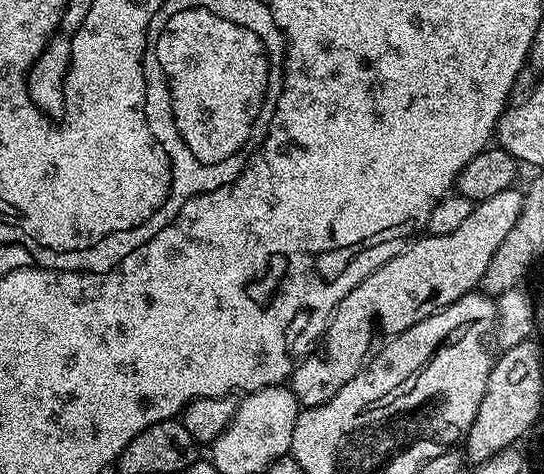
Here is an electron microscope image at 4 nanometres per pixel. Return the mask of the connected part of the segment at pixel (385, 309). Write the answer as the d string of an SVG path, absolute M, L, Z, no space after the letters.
M513 186L502 190L502 194L494 194L494 198L479 201L473 207L470 218L466 218L466 222L462 222L462 226L458 226L458 230L450 234L437 236L424 234L413 239L407 248L402 249L394 258L390 258L390 262L378 266L374 274L370 274L366 279L361 280L358 286L354 286L350 294L346 294L342 302L336 305L332 323L322 337L324 356L313 354L301 360L292 372L290 387L296 395L297 402L305 408L313 408L334 398L334 394L338 394L338 390L342 390L342 386L346 386L346 382L350 382L350 378L354 378L361 368L365 367L366 357L369 355L368 347L372 344L372 327L375 326L376 320L380 320L381 326L388 331L388 334L404 332L410 326L450 306L458 298L479 289L480 279L486 272L486 266L490 266L498 246L502 246L506 234L514 230L514 222L518 222L520 217L520 211L524 205L524 192L518 189L519 187Z

